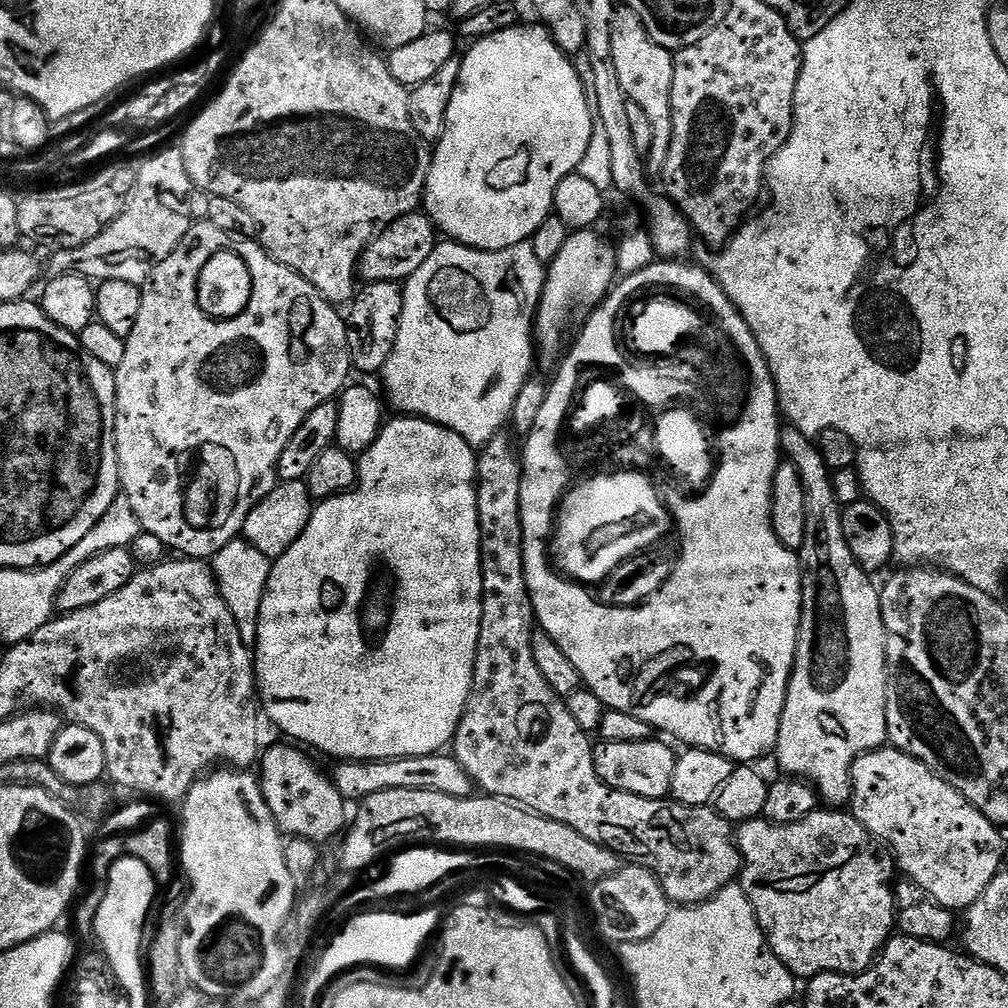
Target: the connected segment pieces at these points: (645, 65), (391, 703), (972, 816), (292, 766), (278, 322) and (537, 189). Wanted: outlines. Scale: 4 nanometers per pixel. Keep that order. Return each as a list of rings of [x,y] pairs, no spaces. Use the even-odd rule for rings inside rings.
[[[623,6],[617,7],[614,14],[614,31],[610,38],[610,50],[612,51],[612,65],[614,70],[618,70],[618,82],[622,82],[622,90],[626,90],[629,101],[632,104],[642,106],[642,110],[650,118],[650,126],[656,135],[652,140],[651,163],[653,160],[657,166],[663,165],[668,159],[668,147],[672,142],[672,87],[676,73],[673,53],[662,46],[658,46],[658,42],[654,42],[654,38],[650,38],[642,18],[638,18],[638,14],[634,14],[634,10]]]
[[[401,415],[400,420],[389,419],[384,427],[380,429],[378,438],[367,448],[358,460],[358,475],[356,487],[344,492],[341,496],[332,496],[328,500],[321,500],[312,509],[312,517],[302,530],[298,542],[286,550],[286,554],[275,557],[270,574],[270,582],[266,586],[266,594],[262,598],[262,614],[258,622],[258,638],[254,645],[254,667],[256,669],[256,686],[259,699],[262,701],[262,712],[268,716],[285,732],[287,739],[292,742],[299,742],[309,749],[317,748],[328,756],[333,756],[333,761],[343,762],[345,760],[397,760],[403,756],[421,756],[422,754],[434,754],[444,752],[456,736],[458,726],[462,722],[462,714],[468,705],[472,679],[474,678],[474,662],[478,650],[478,634],[482,626],[482,562],[480,561],[480,523],[478,522],[478,498],[476,497],[476,461],[478,459],[477,449],[468,445],[454,430],[446,430],[434,422],[417,418],[415,416]]]
[[[876,748],[852,763],[850,812],[877,841],[887,845],[899,871],[901,868],[907,879],[943,908],[968,909],[971,904],[978,902],[978,898],[982,898],[986,886],[990,886],[990,882],[994,882],[994,878],[1002,871],[1003,864],[1000,863],[1004,860],[1006,845],[1000,837],[1001,829],[985,818],[957,788],[950,786],[950,782],[943,780],[930,766],[910,754],[899,752],[897,748]]]
[[[283,743],[273,748],[265,747],[258,760],[258,779],[266,806],[270,806],[270,814],[274,814],[274,822],[285,837],[311,840],[317,846],[324,846],[327,840],[334,839],[336,835],[339,837],[345,831],[345,798],[338,786],[334,786],[331,775],[327,771],[323,772],[307,756],[307,751],[291,743]]]
[[[207,219],[199,220],[194,226],[190,226],[190,230],[186,230],[186,238],[182,238],[182,242],[178,242],[178,246],[174,246],[170,258],[162,258],[162,262],[158,262],[158,266],[154,266],[154,270],[148,275],[148,281],[142,285],[142,311],[138,313],[138,323],[134,325],[134,330],[130,330],[128,339],[124,342],[126,354],[122,358],[122,366],[114,369],[116,377],[116,449],[118,450],[118,470],[120,471],[122,495],[130,502],[134,514],[138,514],[141,529],[154,534],[154,538],[162,538],[165,549],[172,551],[173,548],[176,551],[173,553],[184,558],[207,561],[209,558],[216,556],[218,550],[222,550],[222,546],[226,546],[231,540],[237,539],[243,533],[244,523],[250,514],[250,510],[254,510],[254,506],[258,506],[258,502],[262,502],[262,498],[266,498],[266,494],[270,494],[270,490],[276,488],[282,450],[286,450],[290,438],[294,438],[294,434],[298,434],[298,426],[302,426],[302,422],[306,422],[306,414],[310,414],[310,410],[322,406],[328,400],[336,400],[349,383],[348,375],[353,375],[352,355],[348,349],[348,326],[345,317],[343,315],[339,316],[336,312],[339,311],[325,300],[324,295],[317,288],[310,286],[310,282],[306,282],[306,278],[302,278],[294,270],[282,266],[282,262],[274,259],[255,239],[226,234],[226,230],[218,230],[218,226],[214,226]],[[251,284],[252,289],[248,292],[248,305],[237,316],[228,316],[225,320],[216,320],[216,304],[222,303],[227,298],[228,288],[237,288],[238,291],[244,292]]]
[[[535,26],[536,28],[507,28],[498,34],[490,34],[475,41],[472,48],[460,60],[460,73],[458,74],[458,86],[452,95],[450,110],[446,110],[446,130],[440,140],[435,141],[432,153],[432,165],[430,174],[426,178],[424,187],[424,199],[422,201],[423,211],[431,218],[433,224],[441,233],[444,232],[449,241],[464,244],[467,248],[477,248],[483,252],[497,252],[506,250],[510,246],[531,241],[532,235],[546,222],[546,218],[553,215],[554,194],[558,190],[558,182],[566,178],[571,172],[577,171],[580,163],[588,156],[588,147],[592,144],[592,124],[594,128],[594,108],[590,103],[586,84],[580,81],[576,68],[572,65],[573,57],[563,52],[559,46],[552,41],[552,35],[547,28]]]

